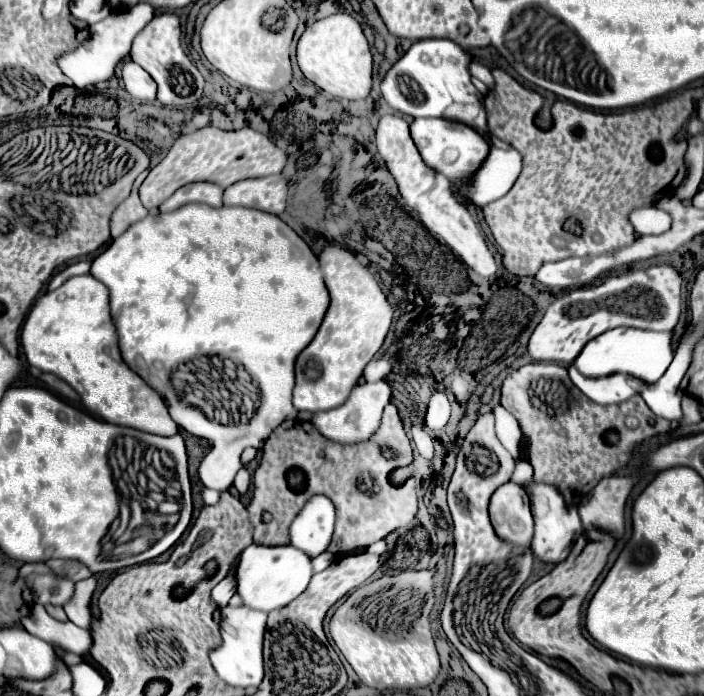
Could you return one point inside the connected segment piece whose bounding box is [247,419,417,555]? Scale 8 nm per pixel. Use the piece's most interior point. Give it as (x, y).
(290, 464)

